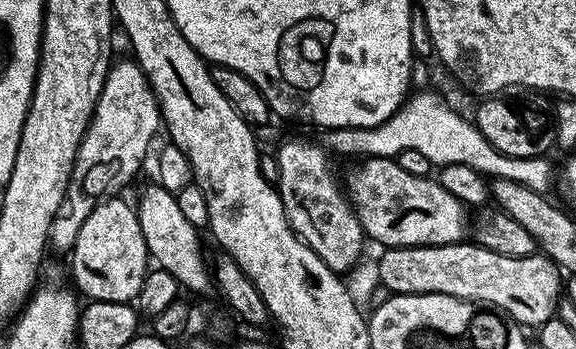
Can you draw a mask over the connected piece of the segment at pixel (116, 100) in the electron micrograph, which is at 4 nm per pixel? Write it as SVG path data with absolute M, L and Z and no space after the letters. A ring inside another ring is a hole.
M131 58L120 60L118 59L110 65L103 90L100 92L99 102L93 112L92 122L89 124L76 154L76 162L72 170L72 177L68 182L66 198L60 204L60 208L52 220L52 228L49 231L49 244L52 249L54 247L57 250L65 250L65 252L72 249L80 227L86 222L87 215L91 214L91 210L95 208L98 200L105 195L115 196L120 193L118 191L127 185L138 172L157 132L160 133L163 122L160 105L154 98L153 88L150 86L145 72Z

